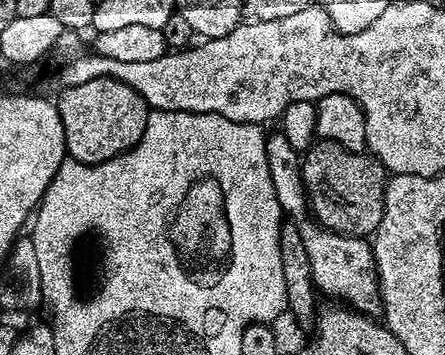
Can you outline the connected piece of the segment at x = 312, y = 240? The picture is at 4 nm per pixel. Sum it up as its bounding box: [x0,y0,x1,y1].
[299,222,381,317]

